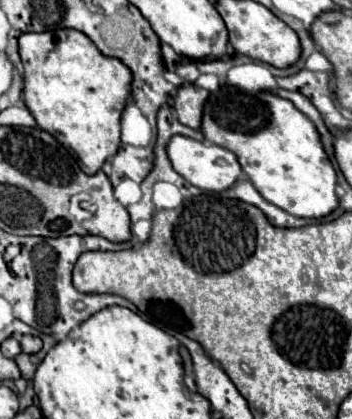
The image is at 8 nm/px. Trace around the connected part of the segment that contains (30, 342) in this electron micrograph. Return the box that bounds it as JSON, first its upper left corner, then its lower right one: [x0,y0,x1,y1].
[21,335,43,355]

